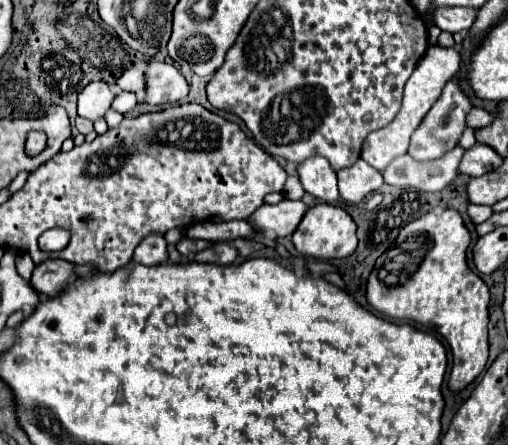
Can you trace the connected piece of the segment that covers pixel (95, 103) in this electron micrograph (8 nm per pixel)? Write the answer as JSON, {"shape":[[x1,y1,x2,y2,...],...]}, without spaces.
{"shape":[[101,80,89,82,85,88,79,90,79,100,77,100,79,116,89,118,93,122,101,120,105,116,105,112,109,110,113,98,115,96,105,82,101,82]]}

